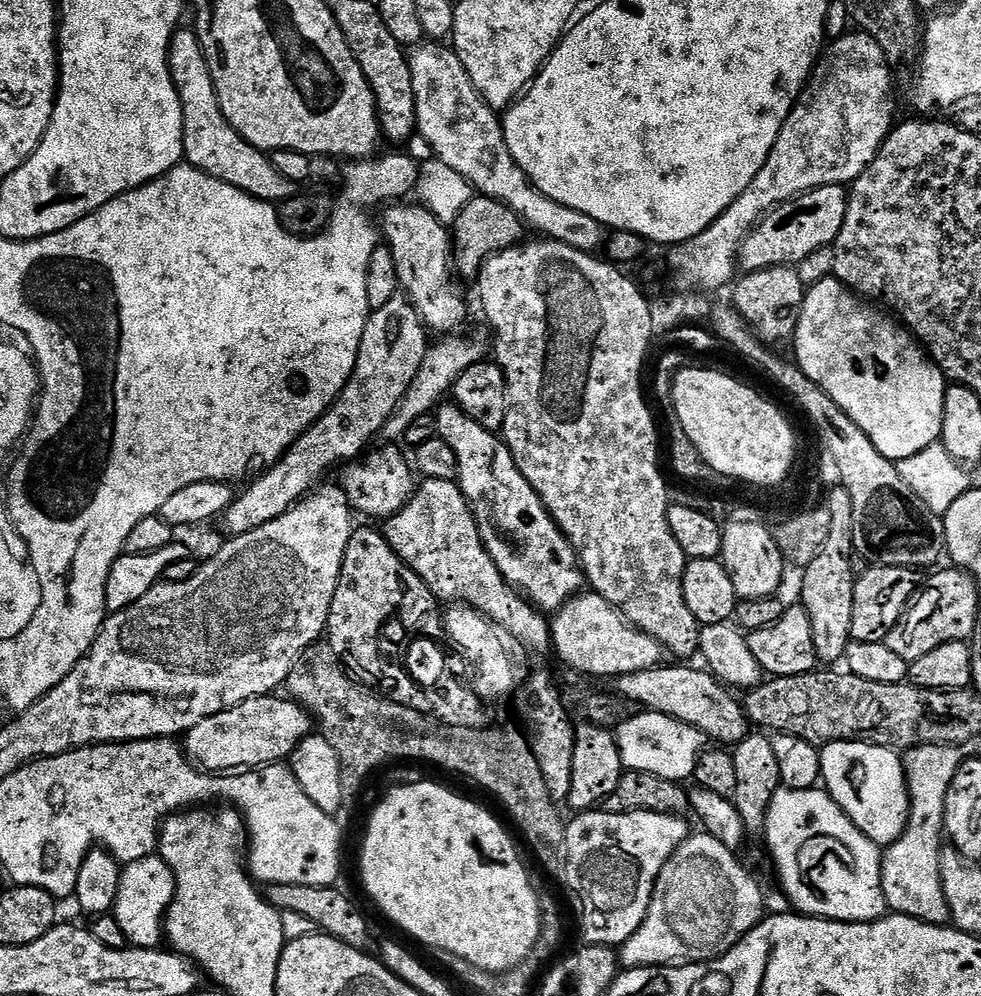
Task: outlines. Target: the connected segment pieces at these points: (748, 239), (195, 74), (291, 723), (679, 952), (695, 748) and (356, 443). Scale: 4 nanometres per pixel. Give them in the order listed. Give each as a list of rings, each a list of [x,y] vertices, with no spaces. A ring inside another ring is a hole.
[[[831,184],[777,204],[771,212],[764,213],[740,241],[739,267],[744,272],[757,272],[763,268],[795,266],[810,254],[827,249],[840,233],[845,203],[845,189],[839,184]]]
[[[173,55],[170,60],[172,85],[176,88],[177,95],[180,96],[182,118],[184,119],[183,159],[198,171],[213,176],[215,180],[224,179],[227,184],[250,194],[255,200],[283,202],[297,195],[298,184],[296,182],[284,178],[282,174],[274,170],[271,159],[265,153],[249,146],[235,130],[229,128],[220,114],[216,91],[212,86],[212,79],[208,76],[207,67],[202,64],[198,66],[195,68],[194,65],[187,64],[182,57],[176,55]],[[220,140],[224,140],[225,148],[224,157],[220,162],[228,173],[216,170],[205,162],[209,142]]]
[[[280,694],[255,696],[195,724],[182,740],[182,748],[187,759],[209,774],[231,774],[237,770],[255,770],[266,764],[287,761],[291,753],[310,736],[314,720],[295,700],[281,696]]]
[[[689,835],[688,839],[682,841],[656,873],[651,885],[652,897],[648,900],[648,908],[646,904],[643,909],[640,925],[618,952],[619,963],[625,969],[699,964],[702,960],[711,960],[725,947],[724,939],[731,932],[743,934],[757,923],[756,884],[748,877],[747,870],[736,861],[737,853],[718,842],[718,838],[699,835]]]
[[[657,712],[634,714],[621,721],[616,728],[616,749],[621,765],[627,771],[652,773],[675,784],[687,777],[689,779],[695,773],[696,758],[706,744],[706,737],[696,728]]]
[[[400,294],[393,295],[363,321],[360,347],[356,349],[356,365],[344,383],[344,389],[336,401],[292,442],[287,452],[233,499],[222,517],[227,535],[249,532],[280,517],[309,491],[307,488],[327,468],[339,460],[346,462],[355,459],[369,447],[368,439],[387,424],[420,369],[426,351],[424,335],[426,329],[420,315]]]

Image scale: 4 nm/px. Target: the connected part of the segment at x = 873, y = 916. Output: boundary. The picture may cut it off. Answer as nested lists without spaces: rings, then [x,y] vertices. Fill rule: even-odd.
[[[777,787],[769,798],[762,817],[764,840],[776,863],[780,884],[797,913],[819,916],[822,920],[844,920],[848,924],[867,924],[885,915],[884,893],[880,890],[878,848],[850,822],[850,818],[823,787],[794,790]]]

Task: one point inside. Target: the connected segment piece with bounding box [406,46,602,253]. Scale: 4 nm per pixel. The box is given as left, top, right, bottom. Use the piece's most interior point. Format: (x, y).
(465, 134)

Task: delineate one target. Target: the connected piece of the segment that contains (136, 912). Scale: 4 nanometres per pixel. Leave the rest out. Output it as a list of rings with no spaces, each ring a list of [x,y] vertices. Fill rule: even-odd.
[[[159,855],[143,856],[123,865],[117,884],[114,917],[129,945],[156,948],[162,938],[162,919],[176,889],[176,877]]]

